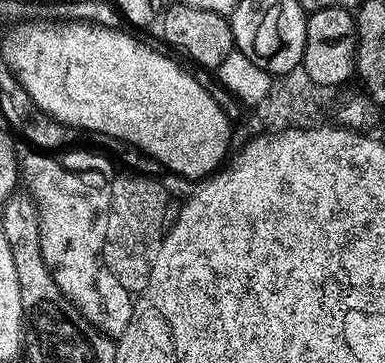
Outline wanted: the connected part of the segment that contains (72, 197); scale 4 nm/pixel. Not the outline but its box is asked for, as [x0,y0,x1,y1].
[19,148,133,340]

